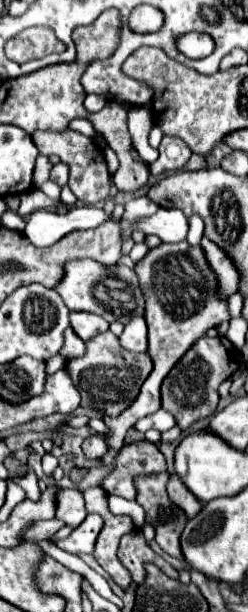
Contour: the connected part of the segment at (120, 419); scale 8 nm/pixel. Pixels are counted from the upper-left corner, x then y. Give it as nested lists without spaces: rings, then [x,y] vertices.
[[[187,240],[165,244],[149,250],[147,256],[135,264],[139,284],[145,296],[145,320],[149,326],[149,354],[153,358],[153,372],[143,382],[139,396],[125,408],[119,416],[103,416],[105,424],[111,428],[107,434],[107,444],[113,450],[121,450],[127,430],[139,420],[159,410],[159,386],[177,360],[189,350],[207,330],[217,328],[221,322],[229,322],[229,304],[219,298],[217,276],[211,270],[201,246],[191,246]]]

